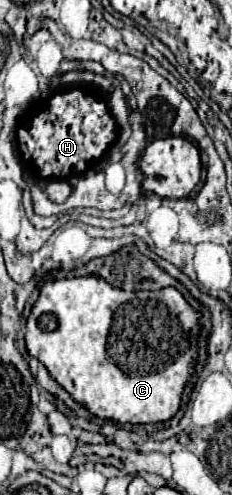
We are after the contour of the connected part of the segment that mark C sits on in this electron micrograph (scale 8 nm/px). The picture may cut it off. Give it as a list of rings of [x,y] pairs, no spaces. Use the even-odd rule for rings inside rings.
[[[85,275],[85,277],[71,277],[71,279],[61,279],[61,281],[49,281],[43,285],[37,303],[31,309],[31,315],[27,319],[27,331],[25,331],[25,341],[27,341],[27,351],[29,355],[37,357],[51,373],[51,377],[83,407],[87,407],[93,415],[101,417],[101,419],[111,419],[115,423],[161,423],[161,421],[169,421],[181,405],[181,395],[183,389],[189,381],[189,377],[193,375],[193,365],[197,359],[197,351],[199,351],[199,343],[197,337],[201,333],[201,325],[199,325],[199,317],[201,313],[195,311],[185,297],[175,289],[175,287],[165,287],[159,291],[123,291],[119,287],[109,285],[103,277],[97,275]]]

